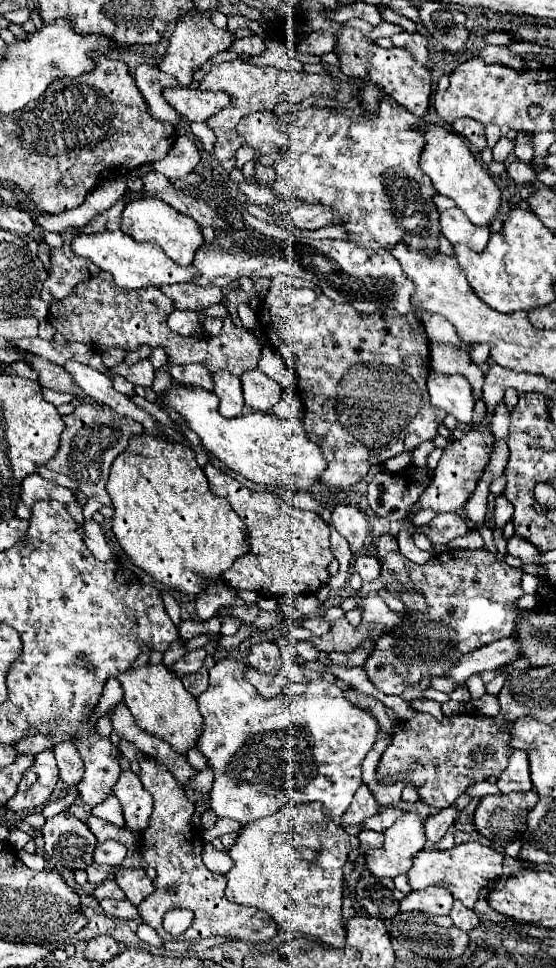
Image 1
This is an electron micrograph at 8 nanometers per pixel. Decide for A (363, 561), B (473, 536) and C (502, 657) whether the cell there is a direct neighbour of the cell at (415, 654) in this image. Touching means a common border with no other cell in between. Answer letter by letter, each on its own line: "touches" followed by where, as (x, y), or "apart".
A: touches (380, 565)
B: touches (468, 549)
C: touches (475, 649)

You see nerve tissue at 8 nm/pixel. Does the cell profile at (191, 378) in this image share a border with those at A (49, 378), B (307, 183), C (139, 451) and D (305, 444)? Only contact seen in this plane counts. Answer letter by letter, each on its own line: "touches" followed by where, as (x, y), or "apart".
A: apart
B: apart
C: apart
D: touches (192, 387)

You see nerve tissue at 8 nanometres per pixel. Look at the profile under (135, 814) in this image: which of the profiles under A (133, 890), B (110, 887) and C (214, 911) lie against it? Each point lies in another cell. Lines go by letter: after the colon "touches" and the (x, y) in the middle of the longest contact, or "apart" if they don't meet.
A: apart
B: apart
C: touches (152, 804)

